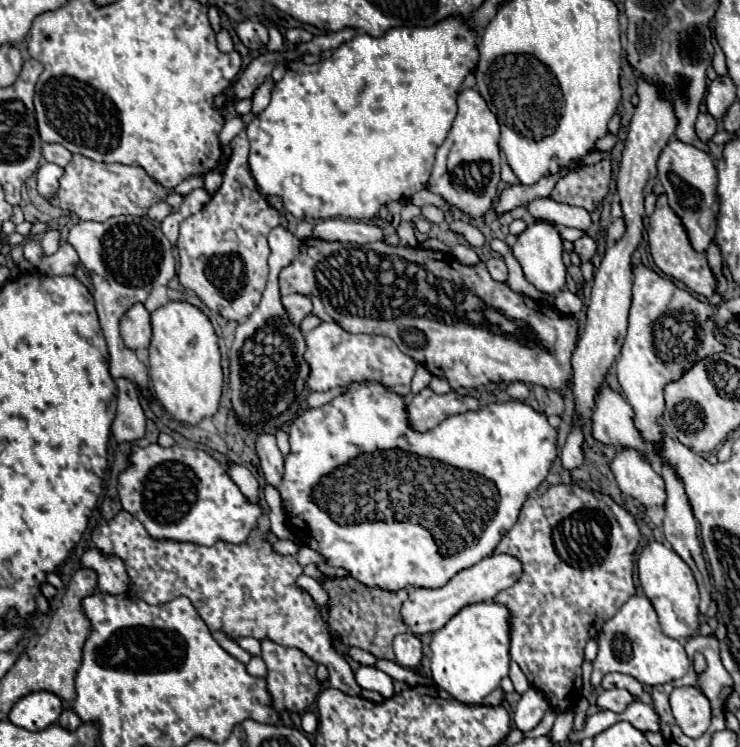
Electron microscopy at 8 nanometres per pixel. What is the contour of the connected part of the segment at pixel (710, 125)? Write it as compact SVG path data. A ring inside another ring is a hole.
M700 113L696 119L696 135L702 141L710 141L710 137L716 133L718 129L718 121L710 115L710 113Z

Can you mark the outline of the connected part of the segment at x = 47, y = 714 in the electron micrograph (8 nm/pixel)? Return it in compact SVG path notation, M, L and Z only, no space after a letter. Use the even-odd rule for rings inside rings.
M34 691L22 697L10 711L10 721L28 731L42 731L58 721L62 701L50 691Z

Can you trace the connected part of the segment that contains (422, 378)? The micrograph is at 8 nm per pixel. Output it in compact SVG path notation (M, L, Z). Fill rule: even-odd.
M418 365L418 367L416 367L416 373L414 373L414 377L412 377L412 393L422 391L424 387L428 387L430 379L432 379L432 375L428 373L428 369L422 367L422 365Z

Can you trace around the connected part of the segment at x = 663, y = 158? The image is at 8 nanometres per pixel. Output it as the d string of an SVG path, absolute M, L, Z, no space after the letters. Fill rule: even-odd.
M680 139L668 141L658 157L658 177L666 189L670 207L680 215L692 247L696 251L706 251L716 231L716 215L718 215L718 195L716 195L716 167L708 153L696 149L694 145L686 145Z

